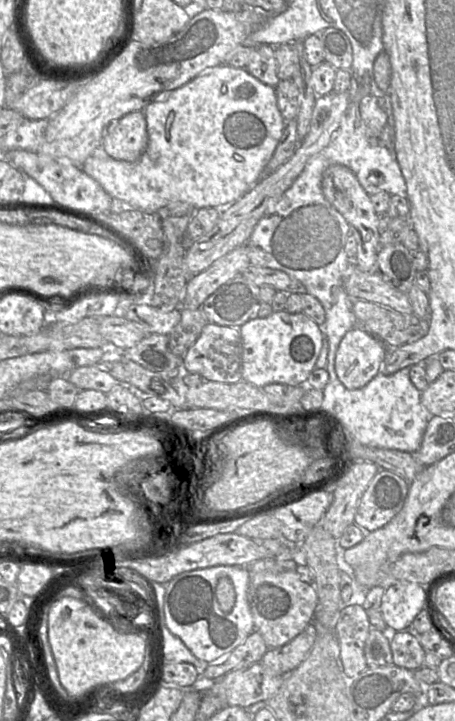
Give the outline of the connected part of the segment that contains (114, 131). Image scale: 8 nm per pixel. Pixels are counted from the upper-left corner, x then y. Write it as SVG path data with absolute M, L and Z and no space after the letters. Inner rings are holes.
M134 111L107 127L102 139L102 149L115 160L134 162L143 154L147 143L145 115L143 111Z

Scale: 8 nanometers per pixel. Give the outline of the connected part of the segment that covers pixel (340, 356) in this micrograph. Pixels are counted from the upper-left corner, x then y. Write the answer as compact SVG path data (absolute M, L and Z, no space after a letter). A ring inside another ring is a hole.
M361 325L350 329L340 341L335 355L335 372L344 387L360 389L381 372L387 348Z

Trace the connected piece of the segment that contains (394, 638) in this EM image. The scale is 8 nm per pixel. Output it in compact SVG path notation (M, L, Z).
M409 630L393 632L390 641L393 665L412 671L423 666L425 651L423 650L419 635Z

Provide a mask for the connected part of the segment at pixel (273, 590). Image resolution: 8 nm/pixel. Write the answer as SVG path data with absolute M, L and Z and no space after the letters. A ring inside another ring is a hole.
M274 559L258 560L250 565L248 603L253 615L254 630L258 631L268 647L283 646L313 621L318 596L313 584L300 580L296 571L272 572Z

